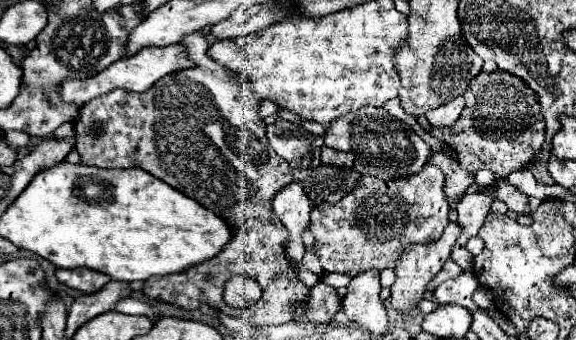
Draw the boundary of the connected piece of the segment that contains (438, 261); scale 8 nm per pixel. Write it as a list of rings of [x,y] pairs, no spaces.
[[[449,222],[449,226],[445,228],[443,236],[435,242],[435,244],[427,244],[427,246],[421,246],[421,244],[415,244],[415,246],[409,246],[407,252],[399,258],[397,266],[395,266],[395,284],[391,286],[391,308],[397,310],[399,314],[407,314],[411,312],[413,308],[417,308],[417,304],[421,302],[421,298],[425,296],[427,292],[427,284],[435,278],[435,274],[443,268],[443,262],[451,256],[451,250],[453,250],[453,244],[455,240],[461,236],[461,226],[457,222]]]

